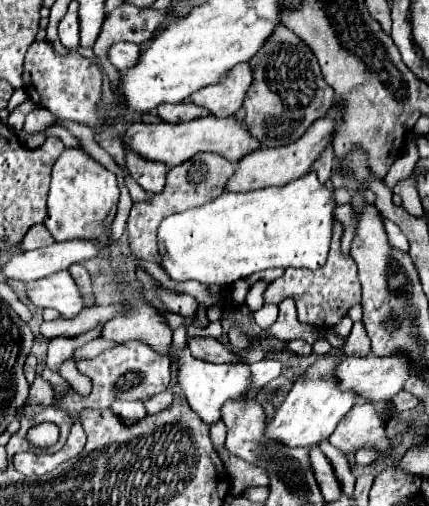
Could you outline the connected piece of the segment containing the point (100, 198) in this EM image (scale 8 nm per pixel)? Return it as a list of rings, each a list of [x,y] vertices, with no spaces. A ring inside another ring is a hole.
[[[71,147],[65,149],[61,157],[55,161],[51,173],[49,199],[47,199],[49,211],[43,223],[47,225],[55,241],[69,241],[73,237],[93,239],[101,235],[103,227],[109,221],[113,221],[117,211],[117,201],[119,201],[117,177],[83,149]]]

